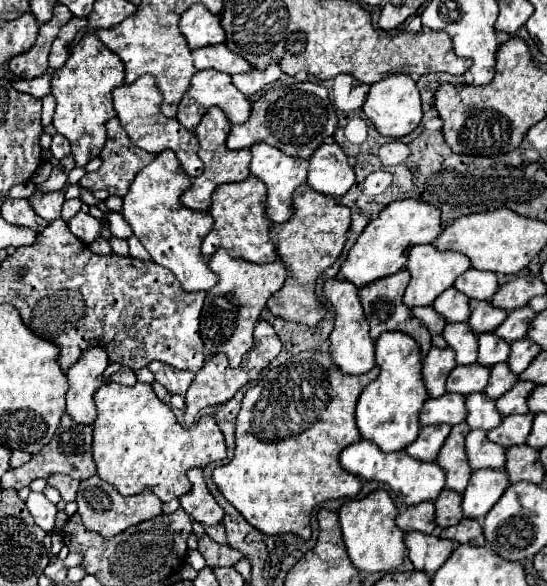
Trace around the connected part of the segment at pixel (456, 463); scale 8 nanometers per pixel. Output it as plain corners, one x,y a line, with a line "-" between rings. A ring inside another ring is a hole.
461,422
457,426
453,426
449,438
445,440
437,464
445,470
447,474
447,488
449,490
457,490
463,492
473,470
467,462
467,454
465,454
465,436
469,432
467,422

